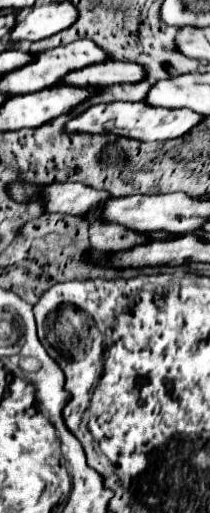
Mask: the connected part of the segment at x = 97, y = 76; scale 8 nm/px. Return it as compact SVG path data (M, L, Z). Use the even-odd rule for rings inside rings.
M106 59L102 63L70 71L68 75L62 77L60 83L72 87L108 87L116 83L136 83L140 79L144 79L144 69L136 67L136 63Z

